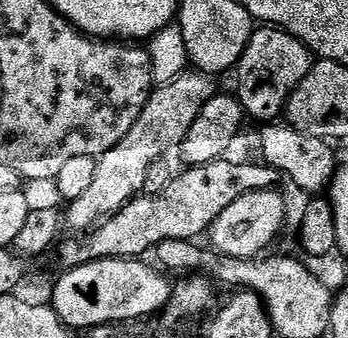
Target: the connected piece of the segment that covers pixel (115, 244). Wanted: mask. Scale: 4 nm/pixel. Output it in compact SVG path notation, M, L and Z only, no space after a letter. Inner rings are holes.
M232 158L215 160L197 168L185 167L183 171L181 176L180 173L173 175L170 184L158 195L141 194L128 203L126 207L115 212L113 216L107 217L103 222L97 224L95 228L72 238L76 240L68 240L64 245L61 243L59 248L61 247L60 260L64 263L63 267L65 269L77 268L86 262L109 260L110 258L140 258L145 255L143 252L151 253L167 239L195 241L200 238L198 236L202 235L203 232L205 235L211 229L218 214L222 214L222 210L226 210L226 206L230 206L230 202L238 202L238 198L242 198L242 194L250 194L263 188L275 189L276 183L282 180L279 172L263 163L235 164Z

